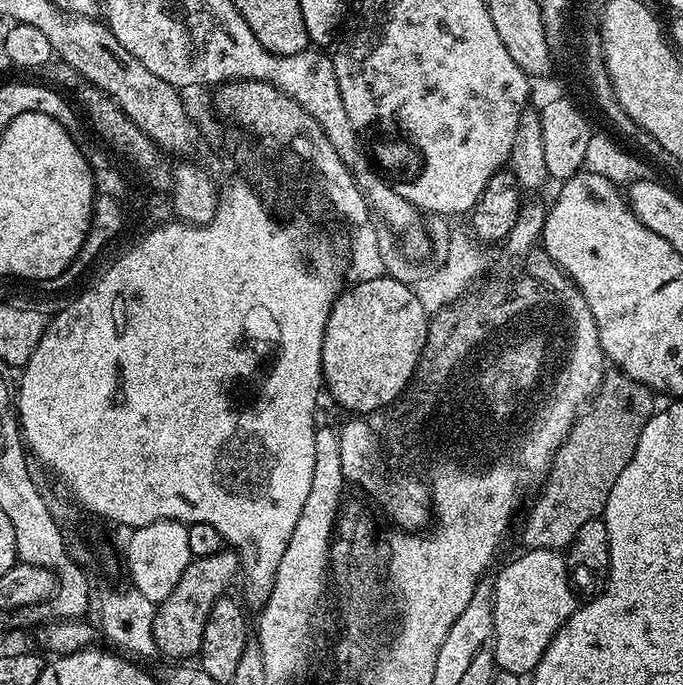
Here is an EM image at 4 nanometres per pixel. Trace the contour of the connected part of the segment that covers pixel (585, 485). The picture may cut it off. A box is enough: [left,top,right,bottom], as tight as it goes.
[520,372,658,549]

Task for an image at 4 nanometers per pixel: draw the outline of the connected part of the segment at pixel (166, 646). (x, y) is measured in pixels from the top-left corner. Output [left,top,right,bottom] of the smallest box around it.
[152,550,241,662]

